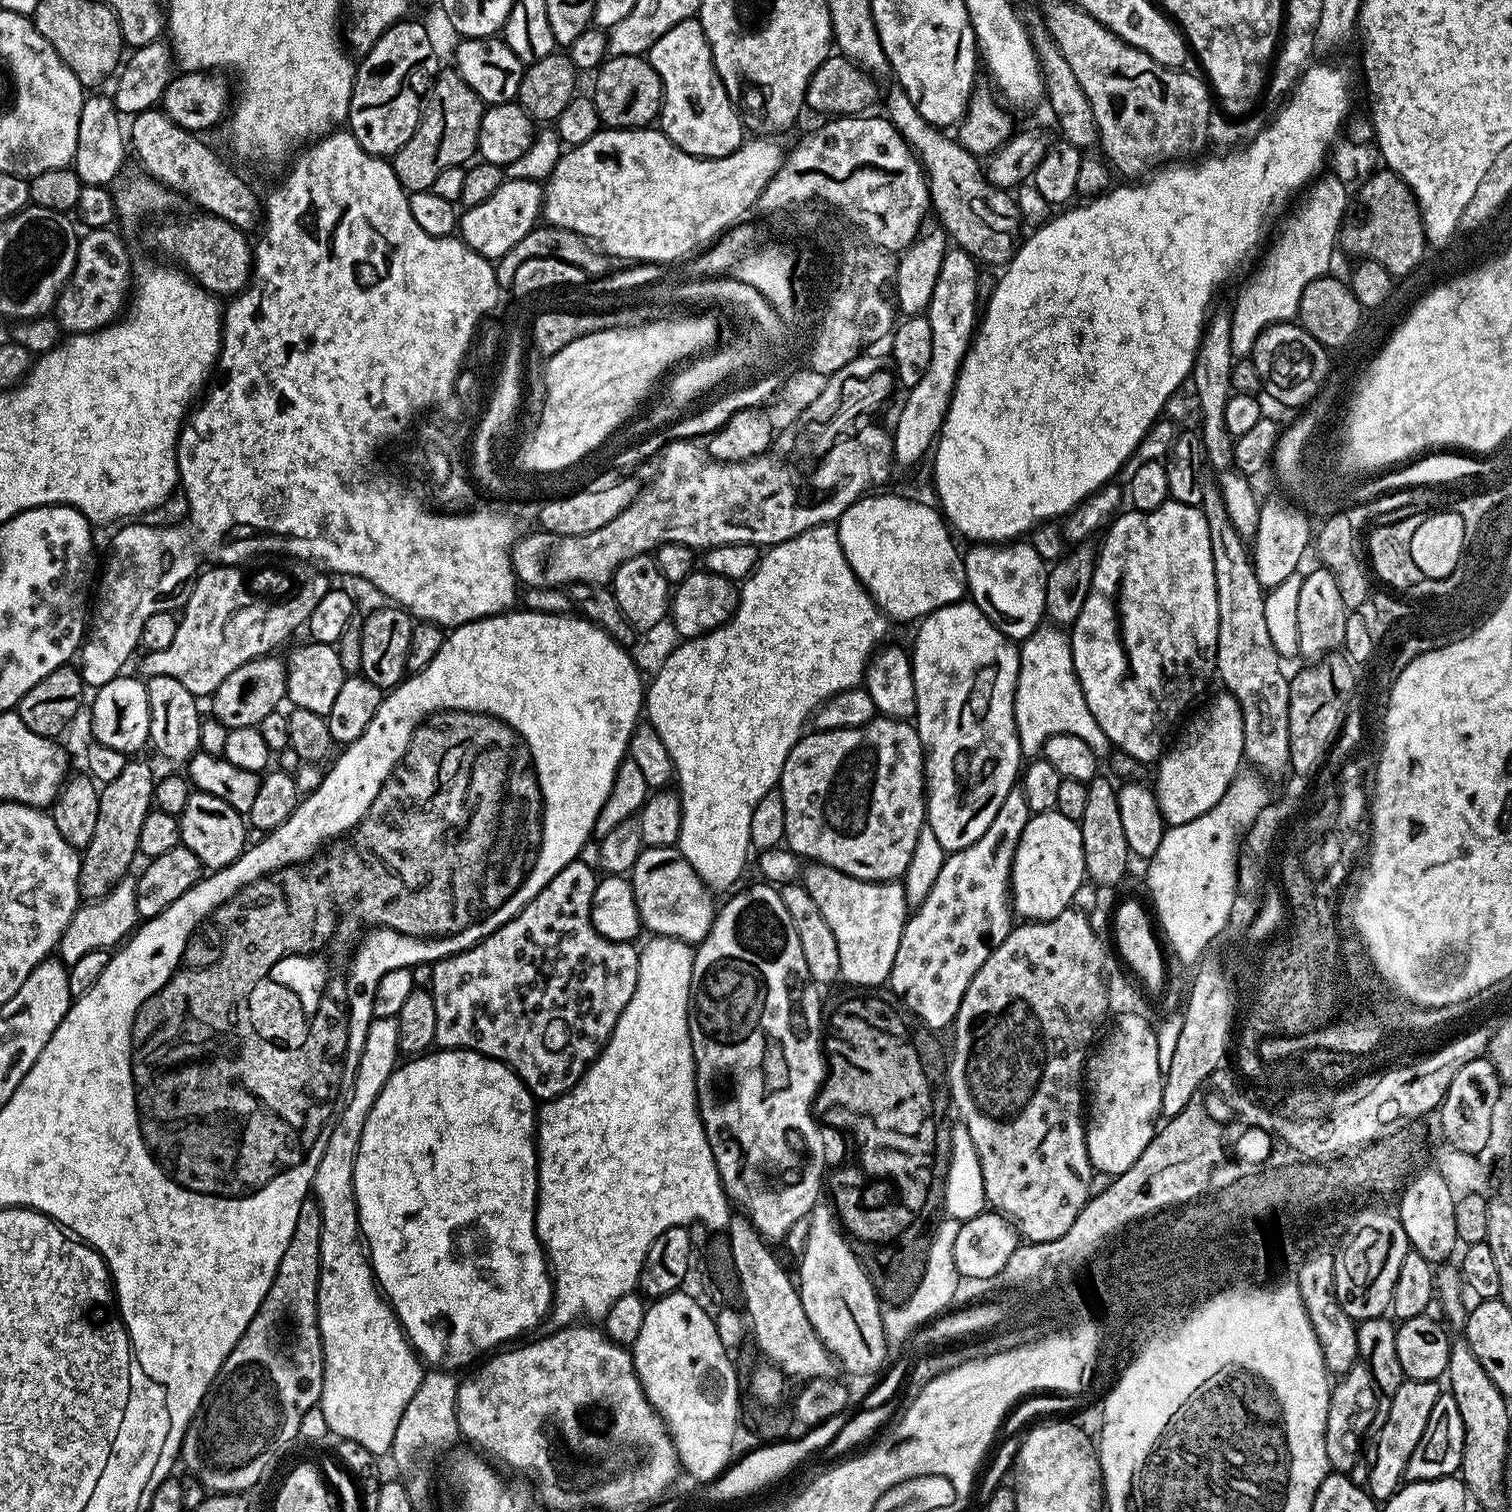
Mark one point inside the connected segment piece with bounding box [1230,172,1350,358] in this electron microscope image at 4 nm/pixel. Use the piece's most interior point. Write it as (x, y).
(1302, 251)

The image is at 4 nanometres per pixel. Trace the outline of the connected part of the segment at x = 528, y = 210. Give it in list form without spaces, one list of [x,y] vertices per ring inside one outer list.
[[[505,179],[486,202],[464,208],[458,216],[458,236],[480,256],[496,262],[537,227],[544,207],[543,185],[528,179]]]

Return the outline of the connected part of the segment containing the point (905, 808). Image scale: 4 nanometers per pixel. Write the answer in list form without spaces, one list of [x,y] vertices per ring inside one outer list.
[[[877,718],[869,724],[857,728],[835,728],[829,732],[812,730],[801,735],[796,745],[790,750],[786,762],[782,766],[778,790],[782,794],[782,802],[786,806],[786,830],[784,839],[787,847],[797,856],[808,862],[825,864],[834,870],[842,870],[842,874],[853,876],[859,880],[874,880],[877,882],[896,882],[903,877],[910,856],[914,851],[914,844],[918,840],[919,831],[926,825],[926,777],[924,774],[924,747],[915,727],[906,720],[889,720]]]

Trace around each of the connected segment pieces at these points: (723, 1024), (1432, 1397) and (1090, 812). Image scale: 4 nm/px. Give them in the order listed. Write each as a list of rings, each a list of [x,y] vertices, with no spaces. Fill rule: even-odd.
[[[759,883],[752,884],[741,892],[733,891],[731,893],[733,896],[724,905],[722,903],[719,905],[709,933],[703,941],[695,945],[688,1003],[688,1029],[696,1063],[696,1102],[700,1106],[700,1120],[704,1123],[706,1138],[710,1142],[710,1150],[718,1166],[718,1175],[724,1187],[724,1193],[728,1195],[729,1201],[747,1216],[764,1240],[774,1242],[782,1239],[800,1219],[803,1221],[822,1196],[820,1169],[822,1162],[819,1151],[822,1145],[820,1132],[822,1128],[814,1115],[814,1101],[826,1075],[826,1057],[822,1051],[821,989],[810,978],[810,970],[806,970],[806,958],[802,955],[802,946],[798,942],[798,930],[794,930],[794,922],[782,902],[779,891],[771,883]]]
[[[1405,1379],[1404,1384],[1398,1386],[1398,1394],[1394,1394],[1394,1398],[1390,1400],[1388,1416],[1379,1425],[1376,1457],[1368,1472],[1366,1491],[1373,1500],[1386,1501],[1401,1487],[1405,1479],[1406,1462],[1410,1462],[1410,1454],[1414,1454],[1414,1446],[1418,1446],[1426,1430],[1426,1422],[1430,1422],[1430,1410],[1434,1410],[1434,1402],[1438,1402],[1441,1391],[1441,1385],[1434,1380]]]
[[[1097,774],[1093,780],[1088,781],[1087,786],[1086,811],[1078,821],[1082,830],[1084,870],[1091,883],[1097,886],[1103,884],[1114,886],[1130,871],[1128,864],[1130,853],[1126,846],[1126,834],[1122,830],[1122,818],[1118,815],[1117,785],[1107,775]]]

